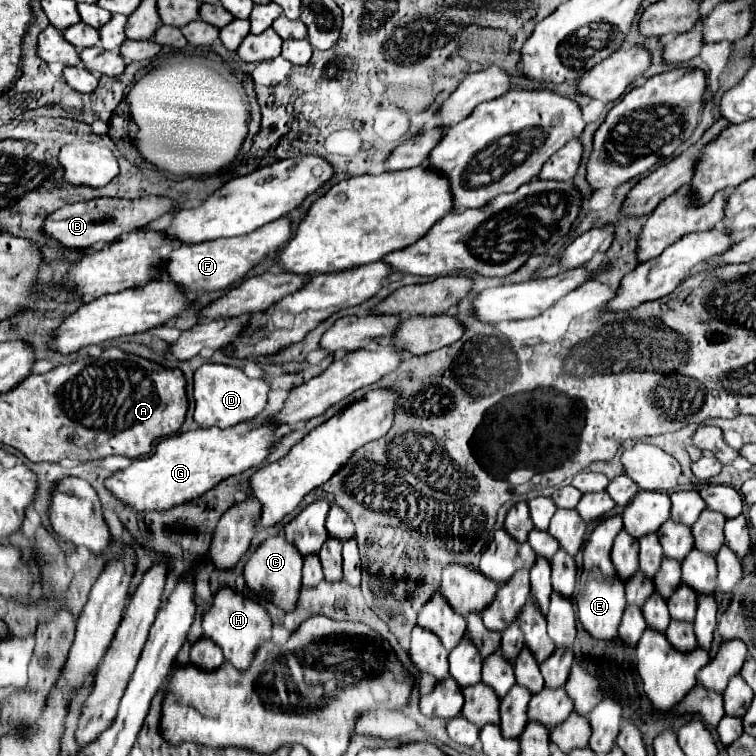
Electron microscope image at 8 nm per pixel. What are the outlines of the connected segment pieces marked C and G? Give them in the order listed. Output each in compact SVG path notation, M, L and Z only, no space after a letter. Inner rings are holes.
M272 536L264 540L244 566L246 586L254 592L266 592L268 600L282 608L284 612L292 612L296 608L296 600L300 594L300 578L302 578L302 554L296 550L296 546L286 542L284 536Z
M258 416L228 430L198 428L192 432L176 434L160 440L152 456L132 460L128 468L116 470L110 478L104 480L104 486L136 512L164 512L178 504L200 498L228 476L242 474L248 468L260 466L270 454L270 448L278 442L274 432L276 428L268 426L268 422L262 422L262 416Z

